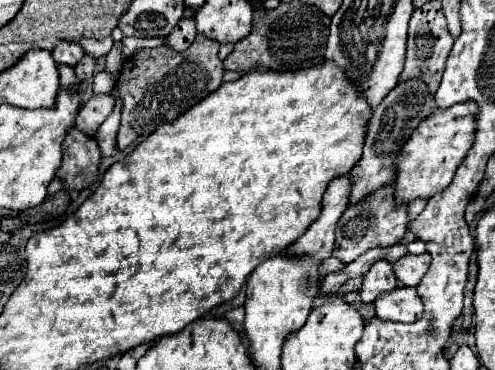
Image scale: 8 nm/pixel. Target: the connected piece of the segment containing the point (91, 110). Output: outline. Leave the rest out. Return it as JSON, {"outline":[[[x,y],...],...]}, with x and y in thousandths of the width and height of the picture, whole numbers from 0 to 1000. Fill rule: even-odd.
{"outline":[[[186,257],[158,300],[154,316],[154,343],[170,354],[174,365],[190,370],[198,343],[214,327],[214,316],[226,305],[230,268],[222,257]]]}

